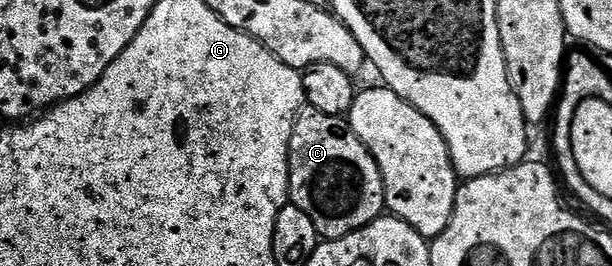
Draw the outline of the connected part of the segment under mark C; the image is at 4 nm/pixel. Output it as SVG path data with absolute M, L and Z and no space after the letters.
M304 108L297 114L289 144L289 201L315 223L318 238L334 241L367 227L386 212L383 175L367 147L351 131L345 117L323 115L323 111Z

